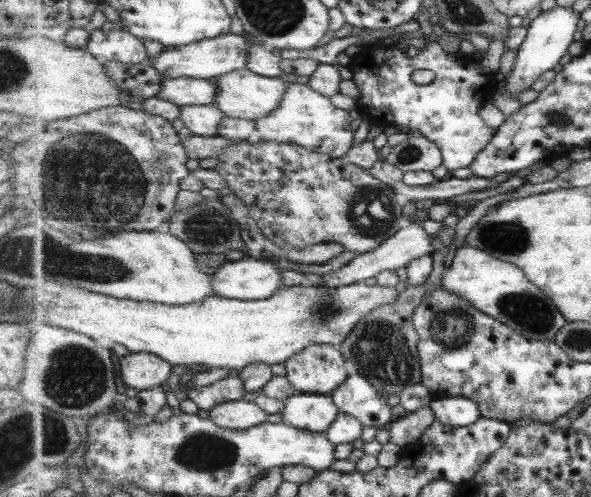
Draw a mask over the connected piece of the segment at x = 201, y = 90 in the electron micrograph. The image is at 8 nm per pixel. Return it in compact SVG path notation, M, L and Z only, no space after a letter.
M195 77L163 78L161 89L156 97L175 103L175 105L214 104L218 87L214 79Z

